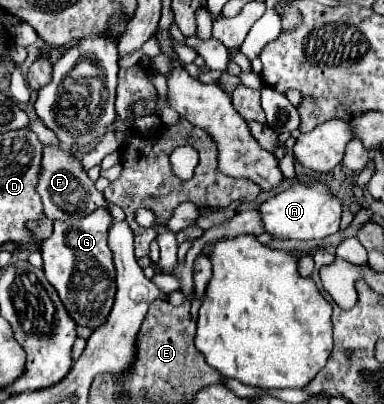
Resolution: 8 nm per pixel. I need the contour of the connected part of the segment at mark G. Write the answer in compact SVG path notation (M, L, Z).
M93 211L87 219L55 223L51 237L41 243L45 277L57 289L71 319L91 331L107 321L115 301L115 267L111 249L107 247L107 223L111 223L107 211Z

